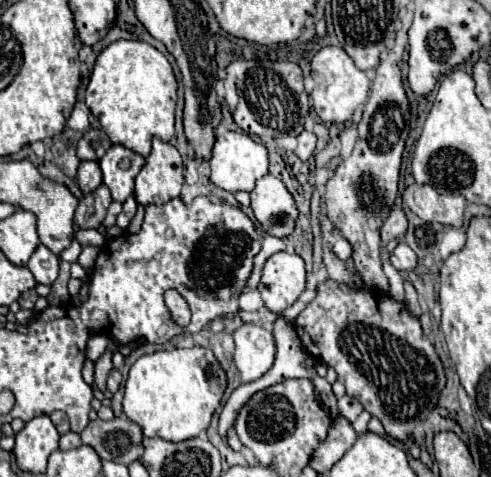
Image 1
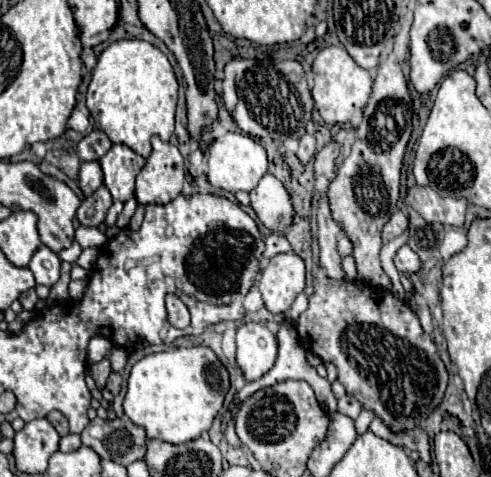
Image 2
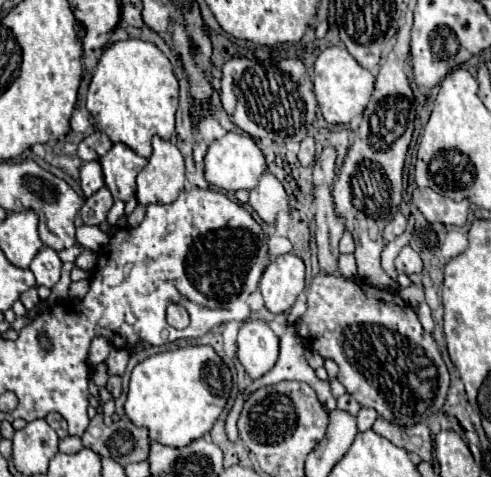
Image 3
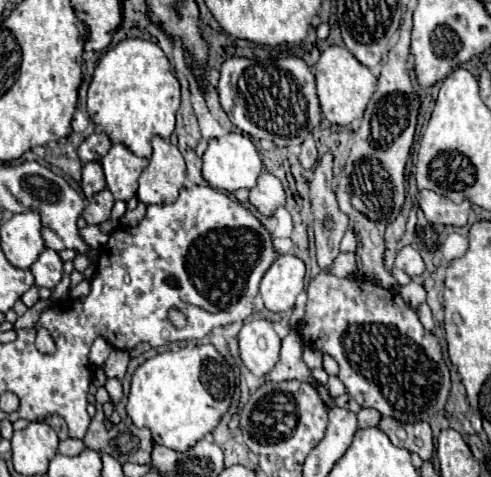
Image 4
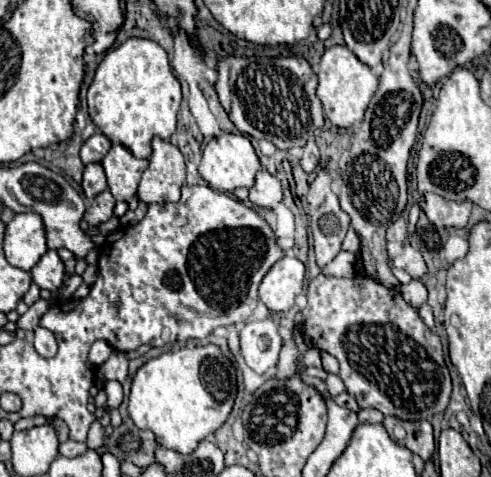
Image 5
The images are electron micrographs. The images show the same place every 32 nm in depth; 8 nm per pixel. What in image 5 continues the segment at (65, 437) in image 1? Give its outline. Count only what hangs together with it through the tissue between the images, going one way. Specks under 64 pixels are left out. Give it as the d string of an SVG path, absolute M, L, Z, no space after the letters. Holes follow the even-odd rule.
M66 440L60 444L60 454L62 456L68 456L68 458L74 458L74 456L80 456L84 454L88 448L84 442L76 442L76 440Z

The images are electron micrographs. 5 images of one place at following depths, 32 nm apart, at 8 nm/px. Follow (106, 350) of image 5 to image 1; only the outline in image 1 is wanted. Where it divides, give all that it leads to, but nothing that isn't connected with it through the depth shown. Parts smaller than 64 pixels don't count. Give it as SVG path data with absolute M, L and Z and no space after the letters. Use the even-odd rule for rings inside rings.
M92 336L92 338L88 340L86 356L88 356L92 362L96 362L96 360L100 358L100 354L106 350L106 346L108 346L108 338L106 338L106 336Z

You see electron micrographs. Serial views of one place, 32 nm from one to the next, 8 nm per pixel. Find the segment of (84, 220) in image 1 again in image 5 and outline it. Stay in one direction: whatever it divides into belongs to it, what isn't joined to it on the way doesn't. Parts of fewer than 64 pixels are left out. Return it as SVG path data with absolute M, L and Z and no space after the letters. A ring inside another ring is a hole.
M108 190L100 192L100 194L92 200L92 204L86 208L84 220L86 220L90 226L98 226L98 224L110 220L110 218L112 218L112 208L114 208L114 204L116 204L116 200L114 200L114 196L112 196Z

